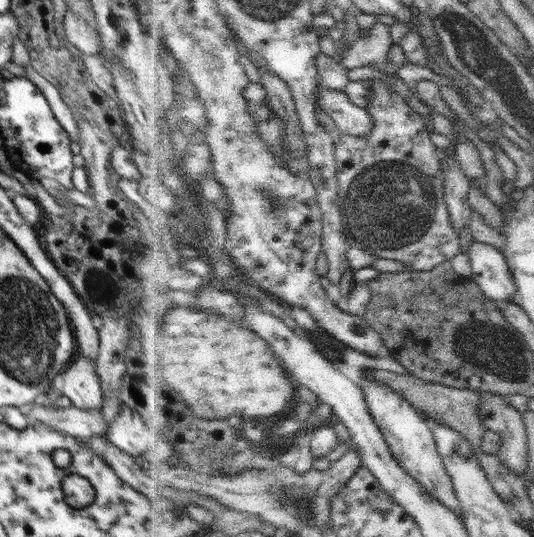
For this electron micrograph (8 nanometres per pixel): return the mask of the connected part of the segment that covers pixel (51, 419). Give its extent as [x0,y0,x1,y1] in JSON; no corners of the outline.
[26,405,108,438]

